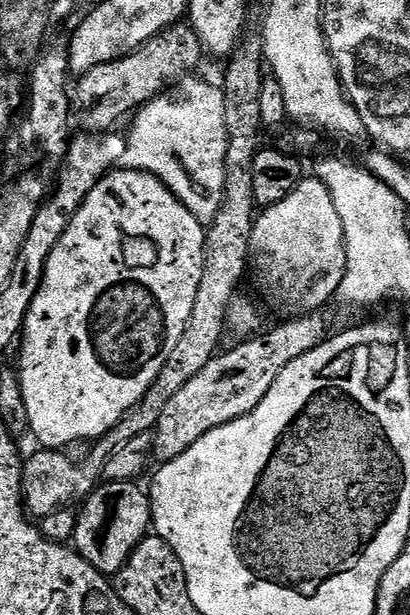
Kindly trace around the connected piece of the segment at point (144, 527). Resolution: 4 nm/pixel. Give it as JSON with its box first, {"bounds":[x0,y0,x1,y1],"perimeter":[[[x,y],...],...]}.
{"bounds":[71,480,152,577],"perimeter":[[[130,480],[101,483],[83,501],[81,508],[84,509],[76,516],[71,547],[103,576],[115,577],[116,572],[126,566],[130,554],[134,554],[138,542],[142,542],[152,528],[152,501],[140,486]]]}

